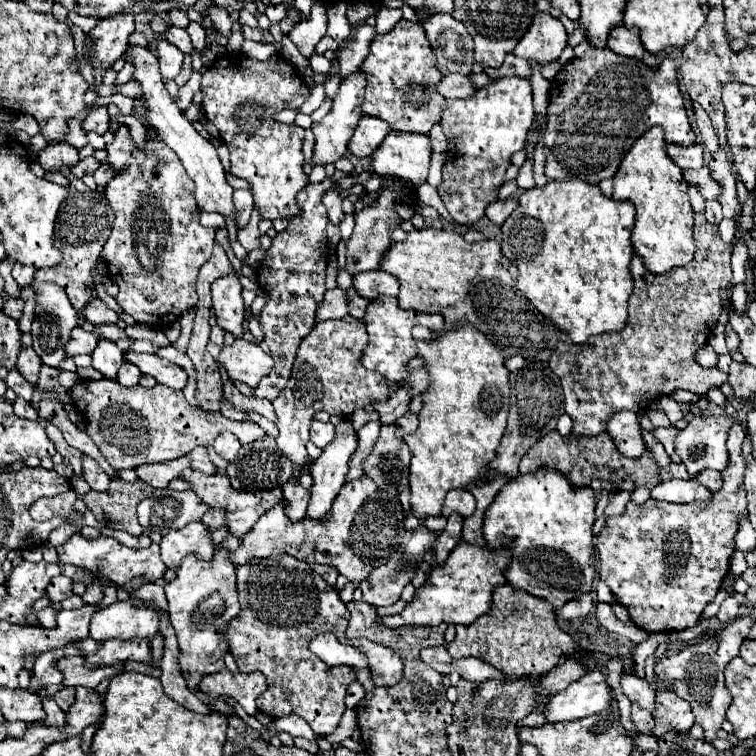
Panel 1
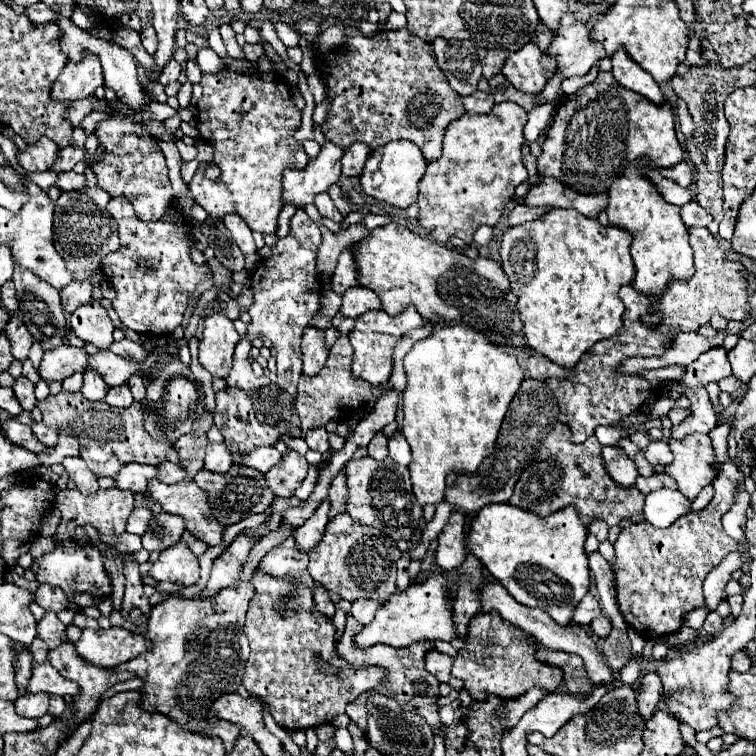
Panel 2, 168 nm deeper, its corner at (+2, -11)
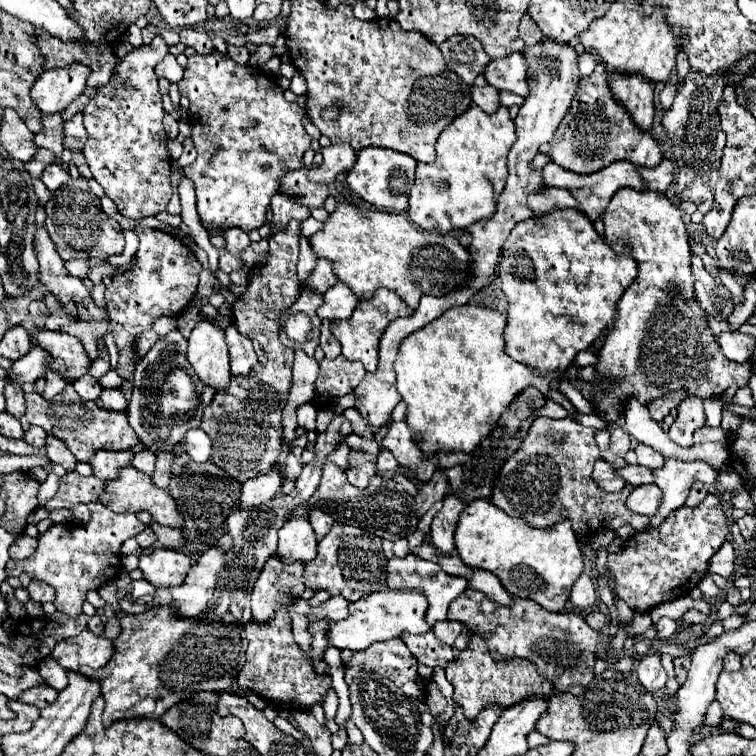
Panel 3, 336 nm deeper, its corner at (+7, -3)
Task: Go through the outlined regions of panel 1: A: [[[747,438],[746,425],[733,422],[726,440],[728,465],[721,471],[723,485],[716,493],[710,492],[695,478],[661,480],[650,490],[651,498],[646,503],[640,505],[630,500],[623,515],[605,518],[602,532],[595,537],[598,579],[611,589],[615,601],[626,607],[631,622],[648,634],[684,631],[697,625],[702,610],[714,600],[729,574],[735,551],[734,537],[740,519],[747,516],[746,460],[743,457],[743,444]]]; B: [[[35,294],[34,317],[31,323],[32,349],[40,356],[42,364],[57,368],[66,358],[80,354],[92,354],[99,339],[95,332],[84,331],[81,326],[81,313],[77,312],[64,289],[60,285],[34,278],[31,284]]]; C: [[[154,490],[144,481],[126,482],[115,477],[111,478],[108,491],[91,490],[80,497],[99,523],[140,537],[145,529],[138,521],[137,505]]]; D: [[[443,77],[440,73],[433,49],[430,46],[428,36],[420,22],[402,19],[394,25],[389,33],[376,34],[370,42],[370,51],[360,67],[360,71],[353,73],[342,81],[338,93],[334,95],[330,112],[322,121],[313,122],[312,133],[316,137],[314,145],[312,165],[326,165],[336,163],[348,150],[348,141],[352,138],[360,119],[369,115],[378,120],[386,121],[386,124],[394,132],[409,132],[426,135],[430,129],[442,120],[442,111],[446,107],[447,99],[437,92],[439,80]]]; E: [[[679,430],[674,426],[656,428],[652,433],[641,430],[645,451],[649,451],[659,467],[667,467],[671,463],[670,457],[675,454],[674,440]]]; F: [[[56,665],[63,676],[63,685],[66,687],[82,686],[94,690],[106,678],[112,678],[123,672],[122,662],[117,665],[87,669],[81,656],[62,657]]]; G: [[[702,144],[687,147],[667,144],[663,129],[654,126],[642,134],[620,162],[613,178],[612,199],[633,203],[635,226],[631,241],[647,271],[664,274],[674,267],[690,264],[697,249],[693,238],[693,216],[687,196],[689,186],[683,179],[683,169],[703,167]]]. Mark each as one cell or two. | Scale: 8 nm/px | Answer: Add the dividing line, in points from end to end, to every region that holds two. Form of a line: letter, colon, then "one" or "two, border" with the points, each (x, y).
A: two, border (713, 494), (707, 502), (695, 500), (692, 502), (674, 503), (650, 498)
B: two, border (78, 325), (75, 325), (69, 333), (69, 339), (64, 350), (64, 354), (67, 357)
C: one
D: two, border (359, 71), (364, 76), (366, 82), (360, 107), (363, 115)
E: two, border (652, 432), (653, 436), (670, 456)
F: one
G: two, border (668, 145), (665, 153), (682, 169)

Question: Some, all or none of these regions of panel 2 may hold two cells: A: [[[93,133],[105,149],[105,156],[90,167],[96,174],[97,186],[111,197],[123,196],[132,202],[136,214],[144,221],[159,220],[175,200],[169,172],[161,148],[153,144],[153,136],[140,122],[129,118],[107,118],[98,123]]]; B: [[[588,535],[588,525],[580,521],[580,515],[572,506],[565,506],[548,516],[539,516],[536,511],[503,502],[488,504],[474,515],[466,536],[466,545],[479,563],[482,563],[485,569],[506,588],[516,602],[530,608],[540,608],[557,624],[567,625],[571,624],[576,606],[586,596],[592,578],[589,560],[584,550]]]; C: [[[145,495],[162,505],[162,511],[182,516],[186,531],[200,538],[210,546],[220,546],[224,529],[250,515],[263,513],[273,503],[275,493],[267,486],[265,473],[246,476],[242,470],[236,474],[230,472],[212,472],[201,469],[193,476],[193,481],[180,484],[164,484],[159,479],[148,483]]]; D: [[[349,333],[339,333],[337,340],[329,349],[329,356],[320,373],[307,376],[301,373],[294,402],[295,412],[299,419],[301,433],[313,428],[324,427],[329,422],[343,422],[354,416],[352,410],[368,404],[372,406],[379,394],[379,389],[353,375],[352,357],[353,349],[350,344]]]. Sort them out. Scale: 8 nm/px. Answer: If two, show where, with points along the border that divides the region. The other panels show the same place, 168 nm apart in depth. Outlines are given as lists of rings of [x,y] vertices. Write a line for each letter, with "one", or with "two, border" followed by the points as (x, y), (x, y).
A: one
B: one
C: two, border (193, 480), (207, 494), (210, 512), (225, 526)
D: one

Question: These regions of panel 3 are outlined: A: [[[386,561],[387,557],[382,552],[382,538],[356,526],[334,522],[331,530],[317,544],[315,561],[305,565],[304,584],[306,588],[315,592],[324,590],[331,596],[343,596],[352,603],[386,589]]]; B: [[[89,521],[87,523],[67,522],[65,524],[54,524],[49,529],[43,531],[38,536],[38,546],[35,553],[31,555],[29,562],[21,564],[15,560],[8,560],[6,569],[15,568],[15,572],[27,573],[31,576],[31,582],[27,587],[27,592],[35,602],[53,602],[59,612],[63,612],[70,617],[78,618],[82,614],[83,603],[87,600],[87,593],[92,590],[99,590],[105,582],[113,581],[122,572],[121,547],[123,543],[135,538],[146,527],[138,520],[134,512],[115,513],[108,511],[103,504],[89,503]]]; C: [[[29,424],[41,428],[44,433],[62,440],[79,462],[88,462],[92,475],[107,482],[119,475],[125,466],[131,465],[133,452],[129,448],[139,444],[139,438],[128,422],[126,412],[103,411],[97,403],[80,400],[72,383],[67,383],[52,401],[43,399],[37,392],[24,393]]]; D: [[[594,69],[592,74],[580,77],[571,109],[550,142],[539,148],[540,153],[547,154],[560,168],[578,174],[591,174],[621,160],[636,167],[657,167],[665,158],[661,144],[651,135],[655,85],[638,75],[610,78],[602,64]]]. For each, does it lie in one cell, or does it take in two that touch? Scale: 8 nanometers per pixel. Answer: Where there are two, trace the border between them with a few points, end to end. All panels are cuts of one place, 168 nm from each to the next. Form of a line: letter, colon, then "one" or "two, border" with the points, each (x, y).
A: one
B: two, border (32, 579), (43, 580), (54, 590), (53, 602)
C: two, border (129, 450), (98, 449), (88, 461)
D: two, border (609, 77), (608, 82), (612, 97), (626, 110), (630, 120), (640, 130), (650, 132)

